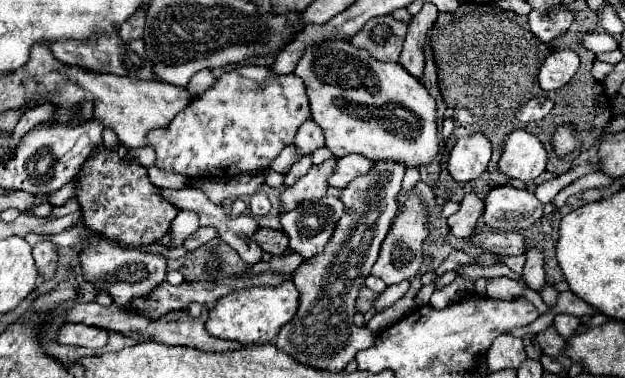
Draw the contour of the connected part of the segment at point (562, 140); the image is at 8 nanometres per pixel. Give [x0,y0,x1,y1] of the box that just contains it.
[553,127,579,157]

